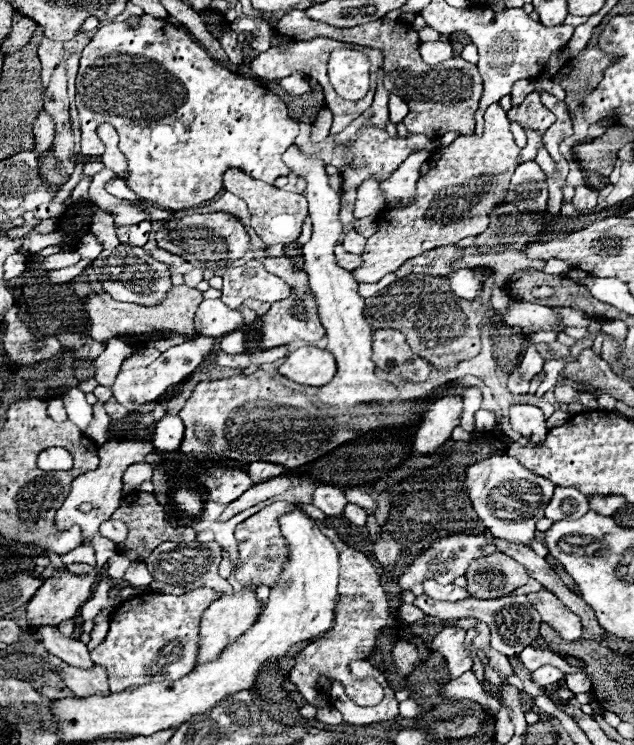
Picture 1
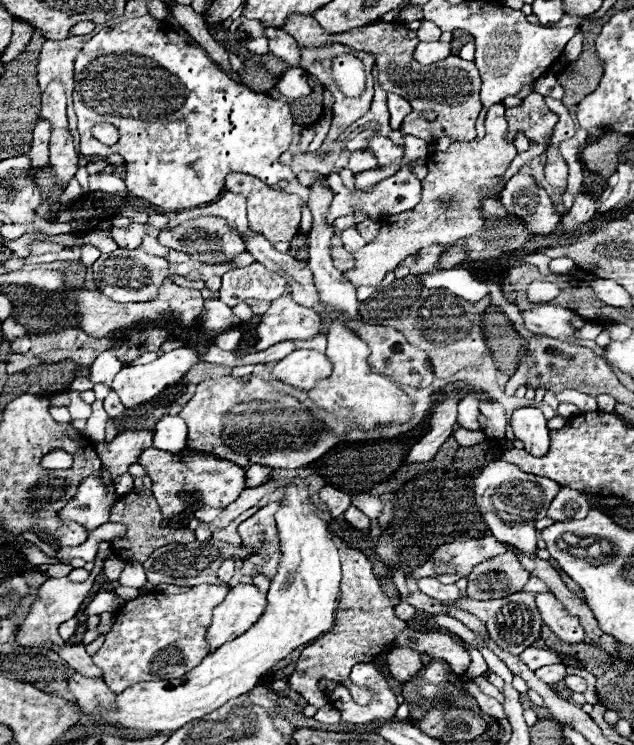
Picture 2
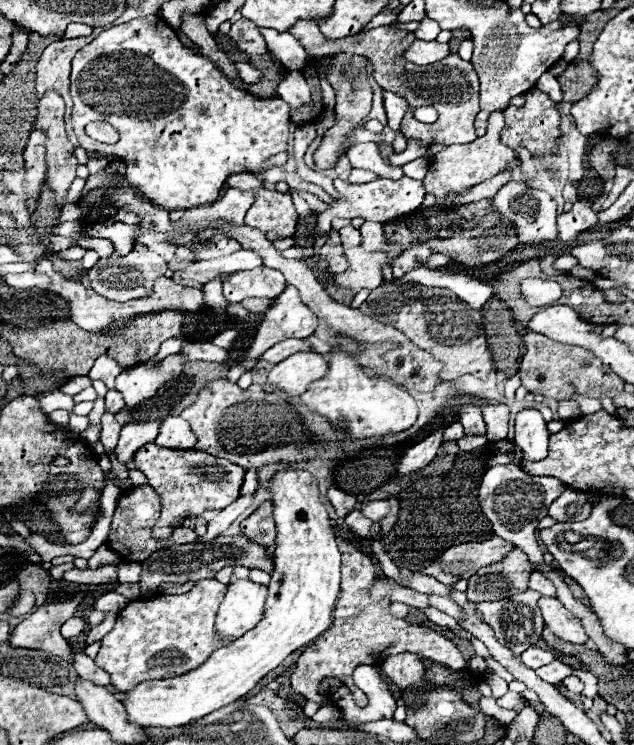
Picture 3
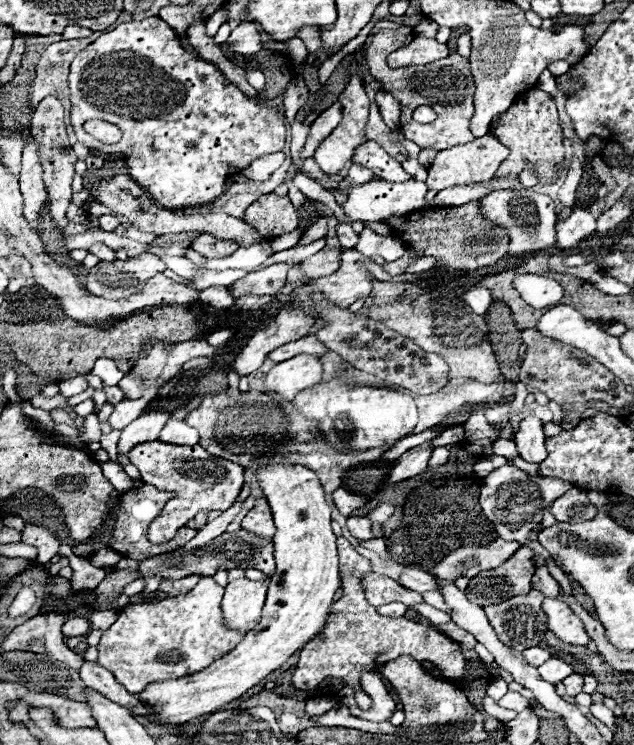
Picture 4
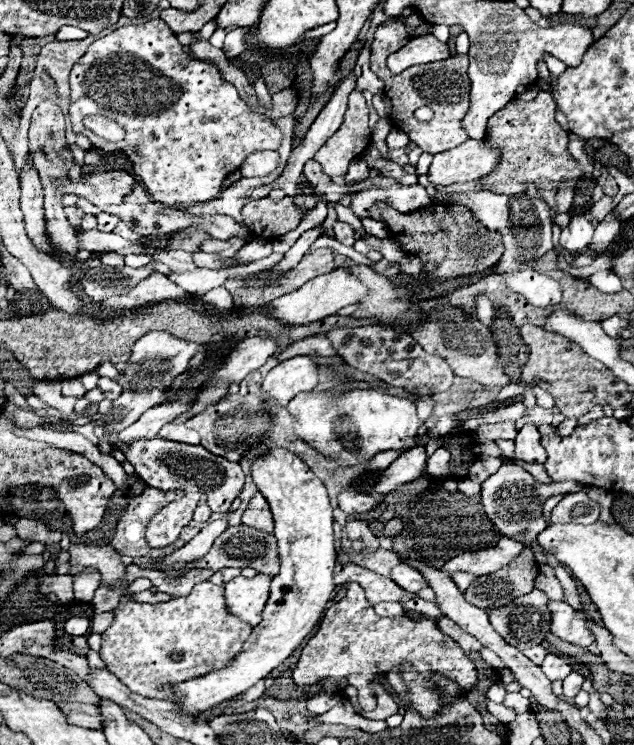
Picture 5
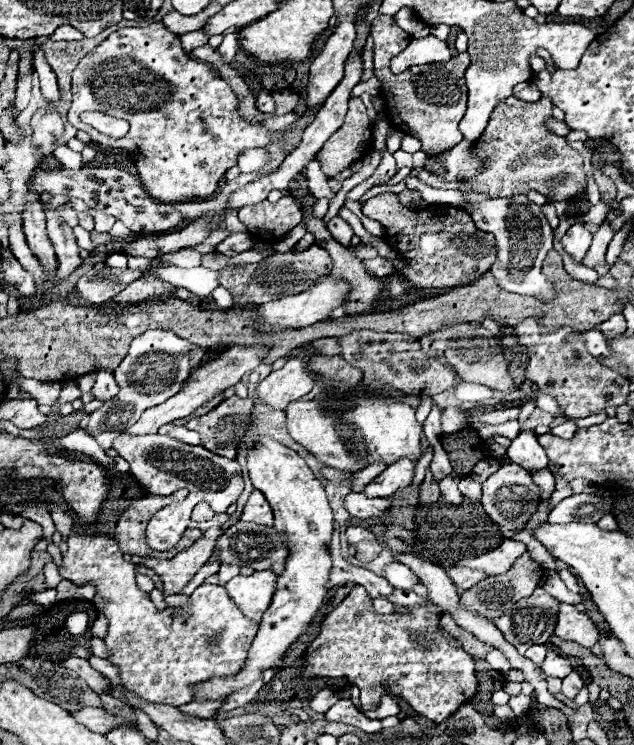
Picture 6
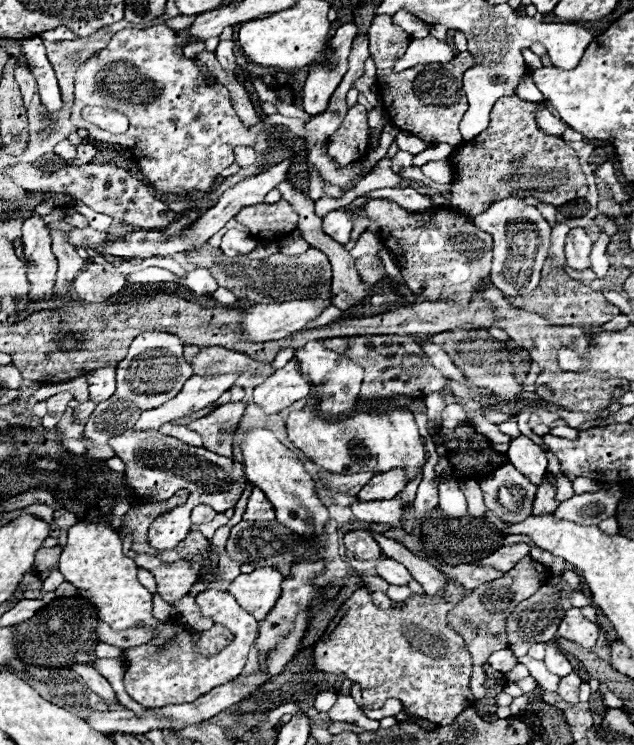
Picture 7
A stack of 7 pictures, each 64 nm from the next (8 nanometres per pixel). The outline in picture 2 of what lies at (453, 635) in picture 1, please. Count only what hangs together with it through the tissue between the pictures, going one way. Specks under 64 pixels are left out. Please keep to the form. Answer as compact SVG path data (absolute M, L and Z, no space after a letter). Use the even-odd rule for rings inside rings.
M334 536L334 542L340 548L340 556L342 556L342 584L340 584L340 600L338 600L338 608L336 608L334 628L302 650L298 662L296 662L296 670L292 672L292 676L288 680L290 688L296 690L298 694L302 694L308 700L308 704L322 708L324 696L318 690L318 682L322 678L336 680L350 690L356 704L366 706L372 696L364 688L350 682L350 670L354 664L372 662L390 644L392 644L392 648L394 646L396 648L412 648L420 654L426 652L428 656L450 664L456 674L464 674L466 668L470 666L470 654L466 650L462 650L460 642L456 642L450 634L412 630L404 620L396 618L394 610L392 610L392 600L382 592L380 582L372 572L372 562L362 552L348 548L340 538Z

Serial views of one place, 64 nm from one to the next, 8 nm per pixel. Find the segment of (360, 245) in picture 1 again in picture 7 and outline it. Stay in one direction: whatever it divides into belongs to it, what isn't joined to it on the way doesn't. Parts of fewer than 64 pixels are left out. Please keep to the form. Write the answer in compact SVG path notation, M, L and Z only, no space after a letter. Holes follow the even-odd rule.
M338 208L322 216L322 230L334 238L340 244L346 244L350 240L350 230L352 230L352 220L350 212L346 208Z

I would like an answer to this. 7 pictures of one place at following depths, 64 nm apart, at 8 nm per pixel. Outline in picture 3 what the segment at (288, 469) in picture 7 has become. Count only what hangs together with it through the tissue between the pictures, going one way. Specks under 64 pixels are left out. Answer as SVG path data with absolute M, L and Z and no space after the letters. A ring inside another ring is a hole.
M286 468L274 474L268 490L274 502L278 536L274 550L276 568L268 584L262 620L230 646L216 650L200 668L168 680L148 680L126 692L124 708L130 722L138 726L174 728L228 706L246 696L284 658L308 646L330 628L334 602L340 594L340 552L328 512L320 500L318 482L306 470Z

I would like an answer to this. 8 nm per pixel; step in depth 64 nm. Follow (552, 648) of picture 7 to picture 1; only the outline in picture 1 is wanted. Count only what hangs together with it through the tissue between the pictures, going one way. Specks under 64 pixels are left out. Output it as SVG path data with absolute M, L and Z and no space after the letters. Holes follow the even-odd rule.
M540 666L538 670L532 672L532 680L540 686L552 686L562 678L564 678L564 672L554 668L554 666Z

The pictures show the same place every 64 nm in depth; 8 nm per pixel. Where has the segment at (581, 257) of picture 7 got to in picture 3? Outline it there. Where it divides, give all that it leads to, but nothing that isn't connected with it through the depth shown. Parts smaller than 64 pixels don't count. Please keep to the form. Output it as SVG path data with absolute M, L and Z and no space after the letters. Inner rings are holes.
M574 202L574 208L558 216L558 238L560 242L574 242L578 234L594 228L598 222L596 212L586 202Z

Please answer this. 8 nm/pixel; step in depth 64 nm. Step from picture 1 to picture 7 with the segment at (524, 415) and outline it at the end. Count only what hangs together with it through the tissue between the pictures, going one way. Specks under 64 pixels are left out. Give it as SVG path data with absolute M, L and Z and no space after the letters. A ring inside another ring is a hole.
M526 436L514 438L510 442L510 450L506 452L506 456L520 472L524 472L524 476L528 476L528 480L532 480L532 484L536 486L542 484L548 460L538 444L534 444Z

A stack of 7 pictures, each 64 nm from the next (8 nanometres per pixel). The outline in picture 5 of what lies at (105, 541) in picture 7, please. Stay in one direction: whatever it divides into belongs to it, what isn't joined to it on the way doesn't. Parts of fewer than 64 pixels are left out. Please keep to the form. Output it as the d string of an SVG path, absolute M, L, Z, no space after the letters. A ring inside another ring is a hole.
M70 542L70 576L82 574L86 568L94 568L100 574L100 584L116 586L126 576L126 564L120 560L122 556L112 548L112 544L96 546L84 542ZM208 580L196 584L188 596L160 604L136 602L130 592L124 592L112 612L114 622L102 634L100 656L122 684L152 700L176 702L172 684L230 664L232 656L240 652L240 646L252 634L248 622L228 612L224 588Z

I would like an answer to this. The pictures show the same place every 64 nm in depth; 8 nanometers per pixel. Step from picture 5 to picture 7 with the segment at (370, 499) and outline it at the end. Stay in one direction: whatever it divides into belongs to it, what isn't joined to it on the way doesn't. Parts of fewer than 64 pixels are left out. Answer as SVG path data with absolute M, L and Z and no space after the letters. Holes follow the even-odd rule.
M414 478L412 482L406 484L404 492L400 492L392 500L372 500L372 502L354 500L352 512L358 520L368 522L368 524L390 524L394 528L402 528L404 508L414 502L418 484L420 484L420 478Z

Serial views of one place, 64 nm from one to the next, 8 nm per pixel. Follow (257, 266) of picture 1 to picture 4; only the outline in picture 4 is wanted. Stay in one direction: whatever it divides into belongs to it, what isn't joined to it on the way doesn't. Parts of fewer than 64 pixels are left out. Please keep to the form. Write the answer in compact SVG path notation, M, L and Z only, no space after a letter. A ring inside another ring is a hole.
M286 260L286 262L280 262L280 264L272 264L272 266L264 268L264 270L250 272L244 278L240 278L238 282L234 282L230 294L234 298L238 298L242 294L248 294L248 292L254 292L254 294L274 294L274 292L278 292L284 286L286 272L288 272L288 268L292 264L294 264L292 260Z

